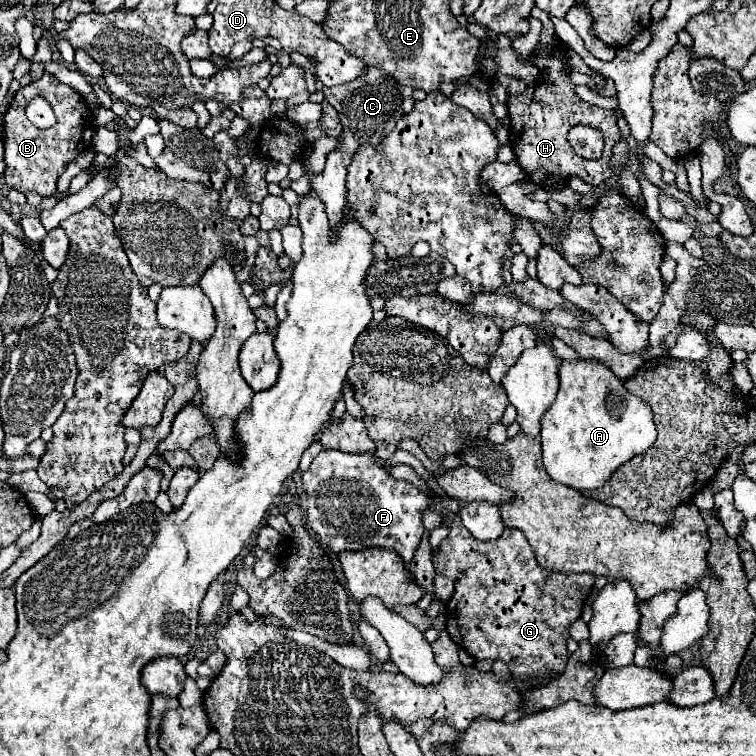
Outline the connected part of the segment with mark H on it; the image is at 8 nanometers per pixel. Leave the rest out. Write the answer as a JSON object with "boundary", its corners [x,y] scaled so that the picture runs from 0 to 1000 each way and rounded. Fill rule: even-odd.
{"boundary":[[[741,52],[722,67],[706,65],[696,83],[688,81],[685,70],[672,65],[656,65],[651,54],[643,54],[643,67],[632,73],[635,99],[653,110],[659,107],[672,118],[672,152],[675,152],[675,192],[683,202],[685,218],[696,226],[696,237],[706,245],[728,253],[743,253],[751,245],[754,231],[770,234],[775,242],[799,242],[810,231],[810,197],[820,187],[820,171],[815,163],[812,144],[796,144],[772,136],[762,123],[751,102],[751,86],[746,75],[746,60]],[[775,163],[791,168],[799,179],[799,202],[791,213],[772,213],[754,200],[749,176],[765,165]]]}

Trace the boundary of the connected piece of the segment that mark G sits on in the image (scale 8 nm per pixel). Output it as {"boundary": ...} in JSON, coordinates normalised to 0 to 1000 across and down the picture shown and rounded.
{"boundary":[[[574,652],[569,660],[569,673],[579,676],[587,692],[593,692],[595,697],[595,708],[582,718],[582,729],[577,729],[571,742],[577,755],[595,763],[603,774],[603,782],[590,800],[590,835],[595,837],[601,851],[632,874],[667,874],[685,898],[696,898],[704,909],[728,903],[728,890],[743,890],[749,882],[751,829],[770,813],[772,795],[780,787],[788,763],[780,758],[743,761],[714,750],[696,710],[685,700],[669,697],[667,705],[653,716],[635,718],[630,713],[622,713],[622,705],[616,702],[616,697],[611,697],[608,684],[590,676]]]}

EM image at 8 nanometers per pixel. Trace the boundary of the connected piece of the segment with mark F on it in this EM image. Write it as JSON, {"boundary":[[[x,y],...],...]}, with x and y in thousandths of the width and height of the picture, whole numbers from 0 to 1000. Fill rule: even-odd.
{"boundary":[[[426,597],[399,628],[399,644],[405,649],[405,697],[418,708],[418,716],[444,731],[450,729],[481,729],[489,724],[511,724],[529,734],[534,745],[548,739],[548,731],[561,708],[558,679],[566,671],[569,652],[548,644],[537,636],[524,636],[516,626],[497,612],[495,599],[455,599]]]}

